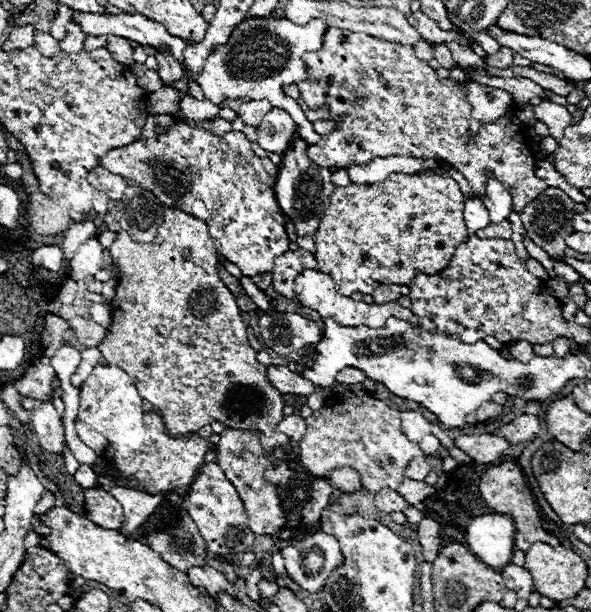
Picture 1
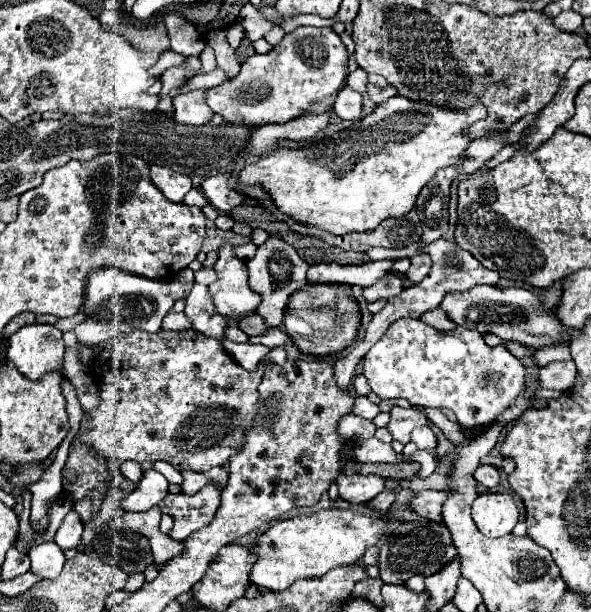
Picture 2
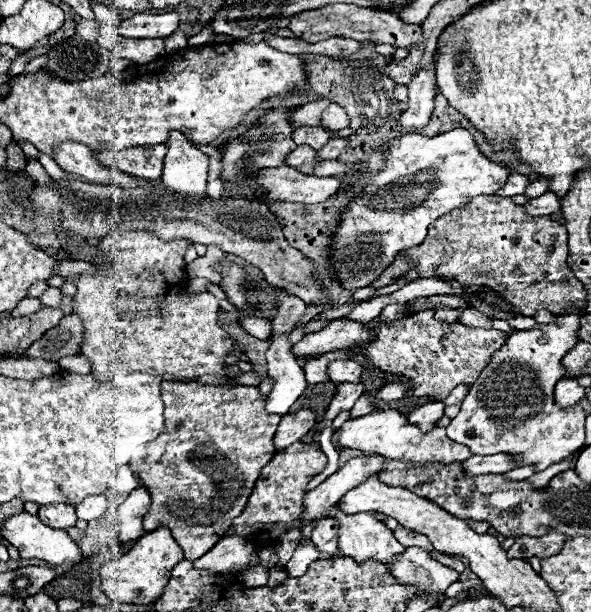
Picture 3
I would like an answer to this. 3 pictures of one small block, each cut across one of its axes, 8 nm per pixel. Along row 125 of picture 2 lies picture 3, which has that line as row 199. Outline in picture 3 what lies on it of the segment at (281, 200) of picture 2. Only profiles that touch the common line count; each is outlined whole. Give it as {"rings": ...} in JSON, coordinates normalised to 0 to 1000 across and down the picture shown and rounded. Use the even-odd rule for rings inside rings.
{"rings":[[[768,209],[731,225],[694,216],[660,229],[643,245],[650,242],[653,275],[616,304],[613,320],[592,330],[575,369],[562,382],[562,425],[569,418],[569,451],[585,474],[616,471],[633,461],[684,405],[717,392],[731,359],[812,317],[843,314],[863,288],[860,271],[832,265],[812,248],[802,219],[788,209]]]}

